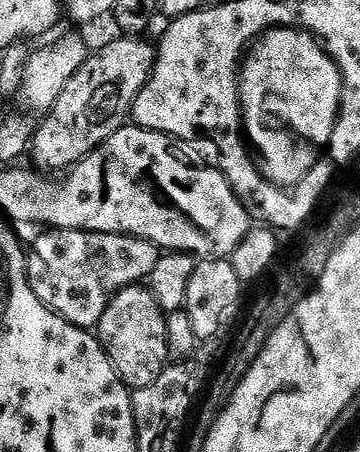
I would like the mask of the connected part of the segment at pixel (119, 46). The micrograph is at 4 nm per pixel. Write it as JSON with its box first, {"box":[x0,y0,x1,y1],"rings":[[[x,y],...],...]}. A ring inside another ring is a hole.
{"box":[34,36,156,171],"rings":[[[122,36],[115,43],[106,45],[92,53],[73,80],[65,84],[55,107],[38,123],[35,132],[34,165],[40,171],[66,171],[128,125],[133,100],[147,83],[155,65],[156,47],[143,40],[139,36]]]}

